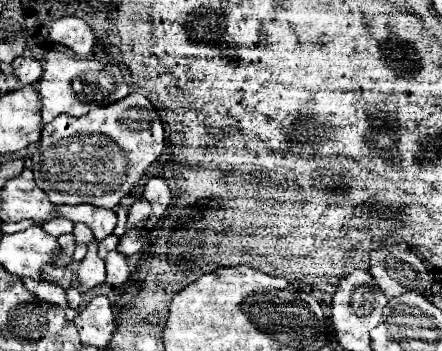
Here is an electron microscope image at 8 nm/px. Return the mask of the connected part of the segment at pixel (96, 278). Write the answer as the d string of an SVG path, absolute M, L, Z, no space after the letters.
M92 240L90 244L87 244L86 256L80 262L76 272L76 282L78 282L78 288L80 288L82 294L105 282L105 262L98 256L96 244L98 244L98 240Z

